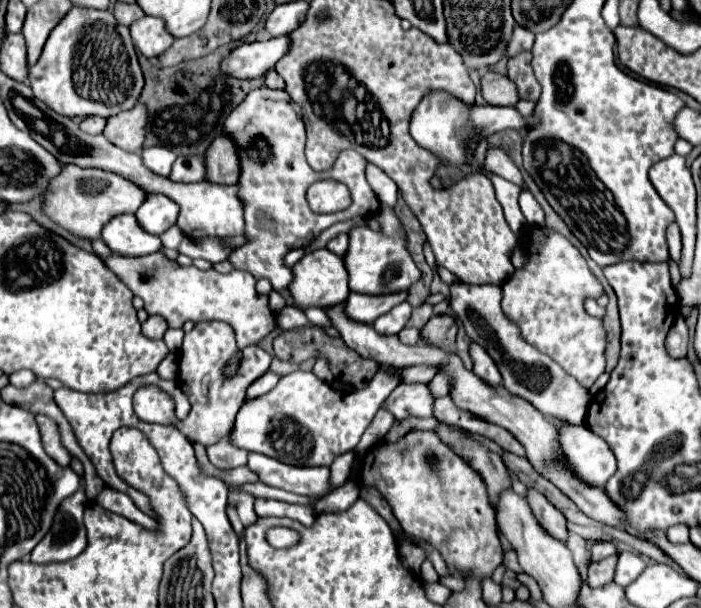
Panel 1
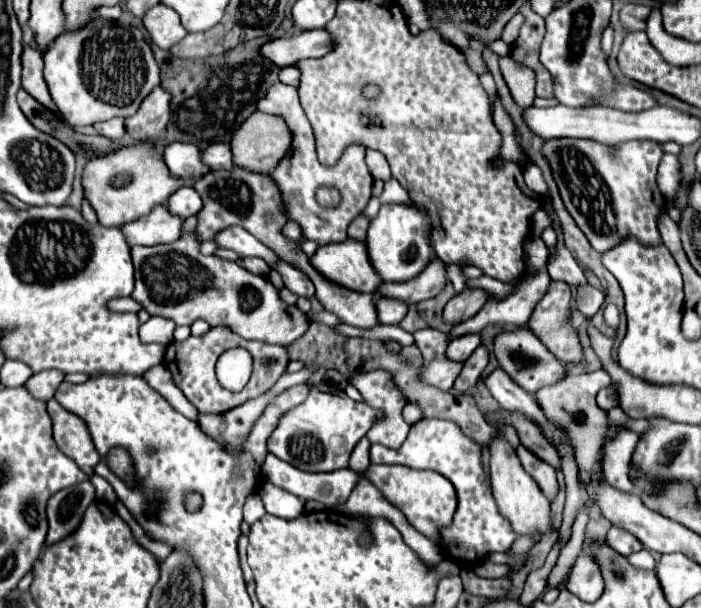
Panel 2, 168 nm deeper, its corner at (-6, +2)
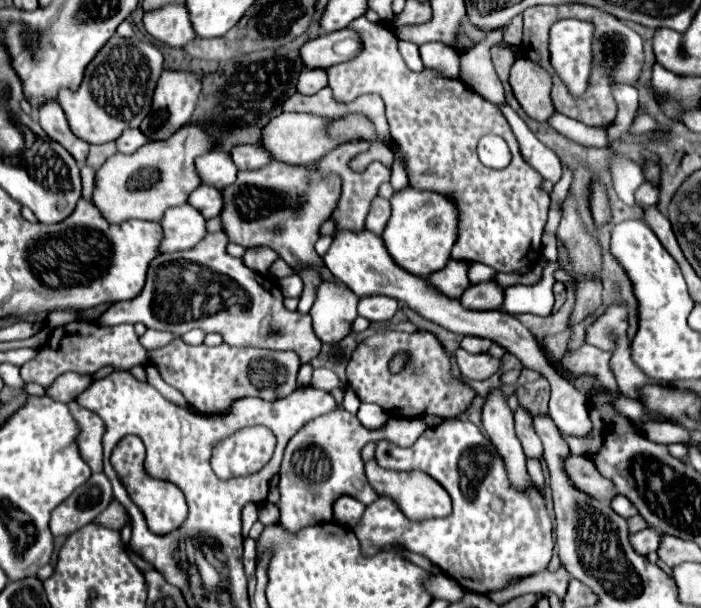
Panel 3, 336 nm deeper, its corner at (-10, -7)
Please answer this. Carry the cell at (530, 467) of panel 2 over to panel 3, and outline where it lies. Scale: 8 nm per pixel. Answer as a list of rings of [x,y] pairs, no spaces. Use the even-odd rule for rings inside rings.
[[[519,408],[515,412],[515,432],[517,438],[523,446],[523,452],[529,460],[543,460],[543,444],[537,438],[533,424],[531,424],[531,414],[525,408]]]

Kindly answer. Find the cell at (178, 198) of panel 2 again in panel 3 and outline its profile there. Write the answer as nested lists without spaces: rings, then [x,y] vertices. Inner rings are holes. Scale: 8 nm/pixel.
[[[199,186],[197,190],[191,192],[189,204],[195,210],[203,212],[203,216],[207,216],[207,220],[209,220],[209,218],[219,216],[219,208],[223,208],[223,198],[219,196],[219,190],[207,188],[207,186]]]

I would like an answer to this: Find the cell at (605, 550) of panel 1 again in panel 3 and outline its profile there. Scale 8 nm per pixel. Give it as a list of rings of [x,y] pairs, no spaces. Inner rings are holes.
[[[645,528],[637,534],[631,534],[631,546],[635,552],[639,552],[641,556],[647,556],[649,552],[655,552],[657,550],[657,544],[659,544],[659,532],[653,530],[653,528]]]

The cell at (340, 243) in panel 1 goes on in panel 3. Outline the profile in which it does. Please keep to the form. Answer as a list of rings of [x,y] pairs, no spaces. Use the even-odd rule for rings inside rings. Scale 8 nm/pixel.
[[[375,198],[373,204],[371,204],[371,210],[367,214],[367,220],[365,220],[365,230],[373,232],[373,234],[381,234],[387,220],[391,216],[391,206],[389,206],[389,200],[385,198]]]

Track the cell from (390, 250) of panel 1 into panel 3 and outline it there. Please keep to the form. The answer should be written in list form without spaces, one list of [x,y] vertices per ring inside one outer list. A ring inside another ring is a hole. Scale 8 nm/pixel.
[[[405,188],[391,198],[391,218],[381,234],[393,262],[405,272],[427,278],[449,262],[451,246],[457,240],[457,208],[451,200],[433,192]]]

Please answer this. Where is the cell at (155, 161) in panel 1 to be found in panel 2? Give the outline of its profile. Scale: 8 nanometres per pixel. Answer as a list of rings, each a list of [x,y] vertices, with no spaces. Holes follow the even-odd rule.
[[[191,143],[167,145],[165,163],[173,175],[183,177],[183,179],[199,179],[211,171],[201,159],[201,149]]]

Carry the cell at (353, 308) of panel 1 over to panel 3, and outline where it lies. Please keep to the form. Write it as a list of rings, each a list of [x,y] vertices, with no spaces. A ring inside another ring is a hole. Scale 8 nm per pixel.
[[[447,262],[445,268],[441,268],[439,272],[431,274],[431,278],[427,278],[427,284],[431,284],[431,288],[447,298],[461,298],[463,290],[469,286],[469,278],[467,278],[467,262]]]

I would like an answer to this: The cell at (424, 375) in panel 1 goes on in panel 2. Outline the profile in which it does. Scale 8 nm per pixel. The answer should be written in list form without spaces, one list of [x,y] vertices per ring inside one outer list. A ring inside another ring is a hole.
[[[469,333],[455,337],[447,349],[447,357],[453,361],[465,361],[477,347],[481,345],[481,335],[479,333]]]

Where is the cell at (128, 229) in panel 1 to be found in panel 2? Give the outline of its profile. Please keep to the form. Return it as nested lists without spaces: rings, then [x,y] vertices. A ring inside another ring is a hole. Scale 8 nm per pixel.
[[[155,205],[149,215],[143,215],[127,225],[123,225],[123,233],[129,245],[161,245],[173,243],[181,237],[183,217],[171,215],[167,205]]]

